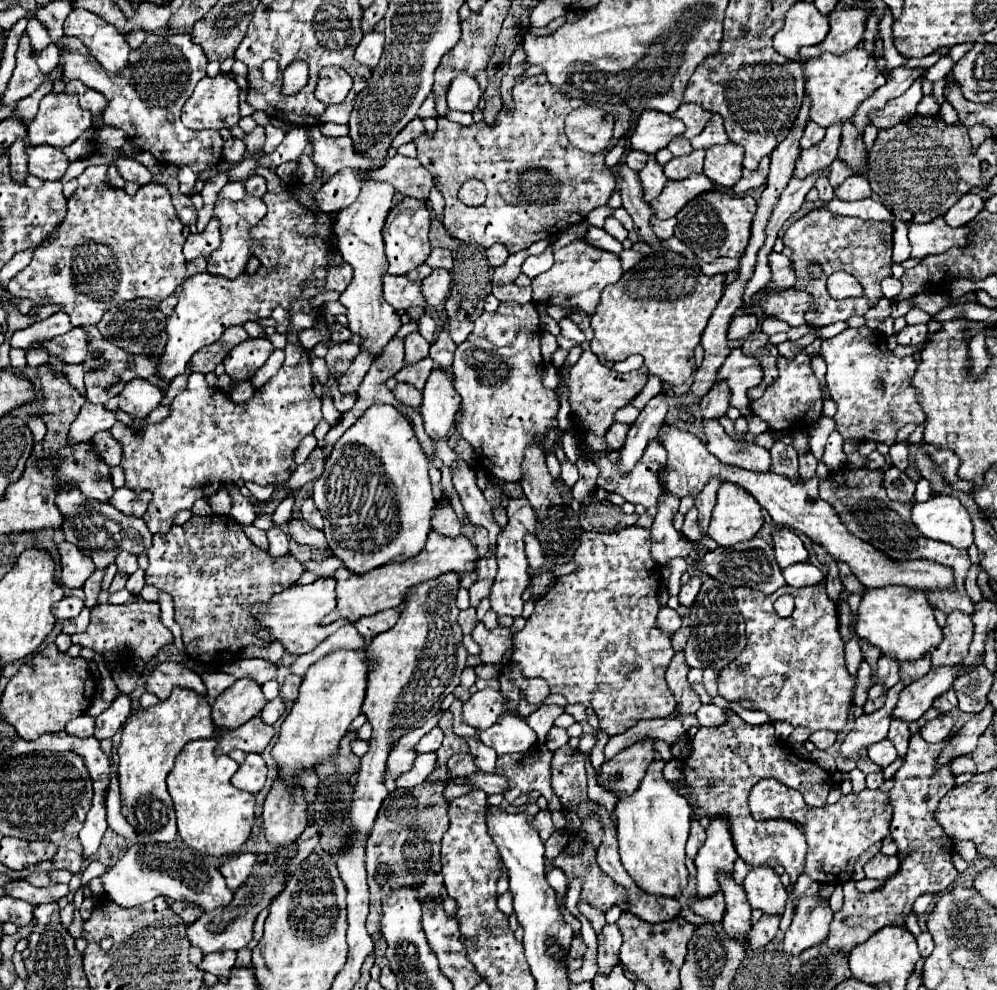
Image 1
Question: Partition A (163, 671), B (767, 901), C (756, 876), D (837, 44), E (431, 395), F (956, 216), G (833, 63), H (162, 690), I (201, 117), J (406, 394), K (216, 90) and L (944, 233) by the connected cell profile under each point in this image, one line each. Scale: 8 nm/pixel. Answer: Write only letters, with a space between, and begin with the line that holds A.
A H
B C
D
E
F
G
I K
J
L

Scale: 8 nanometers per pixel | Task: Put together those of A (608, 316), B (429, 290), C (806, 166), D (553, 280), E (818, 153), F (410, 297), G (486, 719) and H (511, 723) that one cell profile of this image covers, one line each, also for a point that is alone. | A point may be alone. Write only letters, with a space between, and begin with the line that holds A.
A
B
C E
D
F
G
H

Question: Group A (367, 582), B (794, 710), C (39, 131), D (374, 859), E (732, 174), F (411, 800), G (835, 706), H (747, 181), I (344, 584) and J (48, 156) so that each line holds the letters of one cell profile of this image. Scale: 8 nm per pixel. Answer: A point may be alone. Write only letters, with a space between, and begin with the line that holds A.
A I
B G
C
D F
E
H
J

